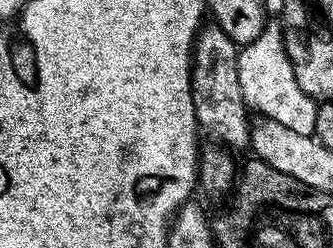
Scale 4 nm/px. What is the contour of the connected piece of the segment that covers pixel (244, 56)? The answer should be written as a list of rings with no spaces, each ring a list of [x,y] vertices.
[[[268,24],[261,36],[246,43],[239,51],[239,75],[241,92],[248,107],[263,118],[272,118],[277,124],[285,124],[293,132],[314,135],[317,120],[317,102],[302,90],[294,75],[294,66],[286,50],[285,30],[282,25]]]

